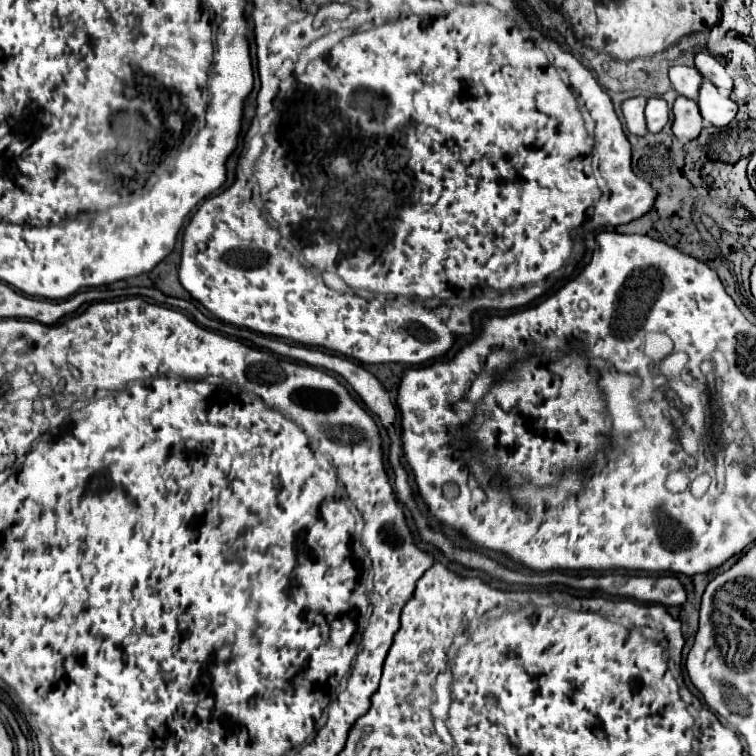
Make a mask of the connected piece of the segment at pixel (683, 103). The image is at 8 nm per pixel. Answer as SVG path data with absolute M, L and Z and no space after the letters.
M677 97L673 103L673 133L679 141L691 141L701 133L701 113L695 101Z

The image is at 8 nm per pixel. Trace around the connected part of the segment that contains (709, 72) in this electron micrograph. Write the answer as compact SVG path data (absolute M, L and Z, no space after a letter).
M697 53L695 55L695 69L705 79L709 79L721 93L729 93L733 89L733 81L727 75L725 67L715 57L711 57L709 53Z

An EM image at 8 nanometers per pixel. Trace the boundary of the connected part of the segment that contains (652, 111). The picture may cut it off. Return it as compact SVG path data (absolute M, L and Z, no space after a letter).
M651 97L647 99L647 107L645 107L645 121L647 121L647 129L649 133L659 133L665 123L667 123L667 103L661 97Z

